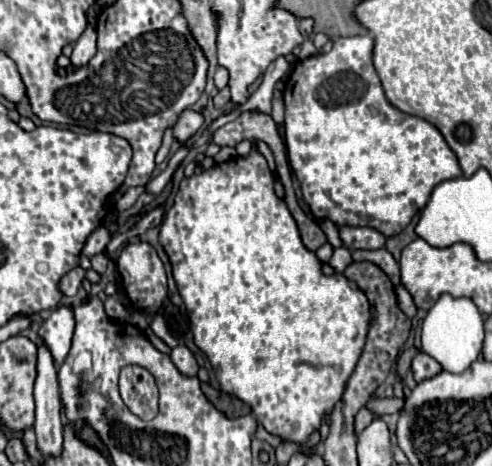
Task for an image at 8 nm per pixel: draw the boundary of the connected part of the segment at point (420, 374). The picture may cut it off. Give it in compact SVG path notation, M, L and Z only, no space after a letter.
M418 352L418 354L414 356L414 360L412 360L410 370L412 370L412 374L414 374L414 380L416 380L416 382L422 382L422 380L428 380L428 378L436 376L442 368L440 368L440 364L438 364L434 358L430 358L430 356L424 354L424 352Z

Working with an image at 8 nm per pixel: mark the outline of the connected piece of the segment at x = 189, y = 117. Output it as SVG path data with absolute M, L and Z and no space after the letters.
M184 110L184 112L180 114L180 118L178 118L176 126L172 128L174 138L176 140L180 140L180 142L188 140L188 138L190 138L194 132L198 132L198 128L202 126L202 122L204 122L202 114L192 112L192 110Z

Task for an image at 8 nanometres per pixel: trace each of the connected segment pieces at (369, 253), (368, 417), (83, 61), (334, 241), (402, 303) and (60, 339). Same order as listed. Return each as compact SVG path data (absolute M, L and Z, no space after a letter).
M380 248L380 250L352 250L354 260L360 260L360 256L362 256L362 260L370 260L370 262L378 264L390 276L394 286L400 284L400 268L386 248Z
M362 408L362 410L356 414L356 418L354 418L354 432L360 434L372 420L374 420L372 412L370 412L368 408Z
M88 26L84 34L78 38L78 42L74 44L70 62L74 68L80 68L80 66L86 66L94 54L96 54L96 30L94 26Z
M320 220L318 224L320 224L320 228L324 230L328 242L330 242L334 248L342 246L342 240L340 240L340 236L338 236L338 226L336 226L336 224L332 224L330 220Z
M398 286L398 288L396 288L396 296L398 296L398 306L402 308L402 312L404 312L408 318L412 318L412 316L416 314L416 306L414 306L414 302L408 298L408 292L406 292L402 286Z
M58 306L52 310L52 314L42 322L38 334L50 348L56 364L62 364L66 360L66 354L70 350L74 332L74 312L70 306Z

